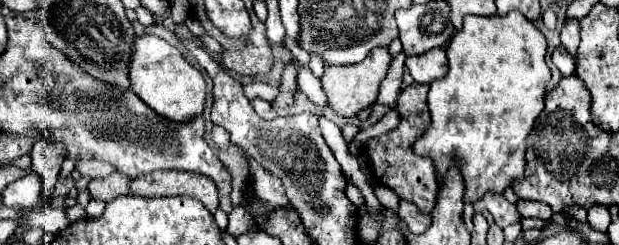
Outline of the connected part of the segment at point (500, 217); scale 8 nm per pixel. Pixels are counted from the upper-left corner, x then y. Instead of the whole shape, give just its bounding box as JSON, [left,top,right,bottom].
[474,191,520,227]

